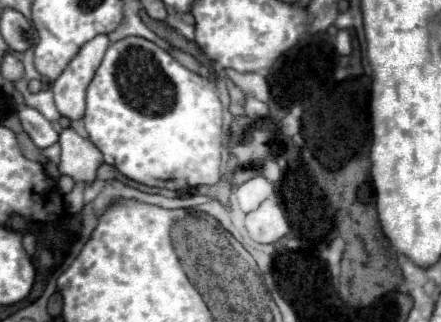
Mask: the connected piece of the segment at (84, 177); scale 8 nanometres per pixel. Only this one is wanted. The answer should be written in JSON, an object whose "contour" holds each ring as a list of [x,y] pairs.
{"contour":[[[72,127],[62,129],[58,143],[62,147],[58,163],[60,175],[72,177],[74,183],[92,185],[96,179],[96,169],[104,163],[102,153],[96,149],[96,145],[80,137]]]}

